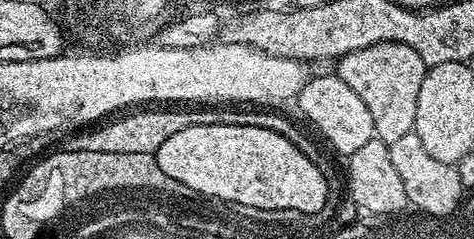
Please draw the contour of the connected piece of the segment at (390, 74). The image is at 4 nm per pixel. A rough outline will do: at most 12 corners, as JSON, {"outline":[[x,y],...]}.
{"outline":[[389,42],[385,70],[353,78],[355,56],[336,76],[386,115],[396,135],[412,131],[429,69],[412,46]]}

